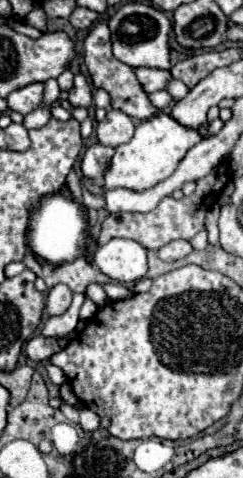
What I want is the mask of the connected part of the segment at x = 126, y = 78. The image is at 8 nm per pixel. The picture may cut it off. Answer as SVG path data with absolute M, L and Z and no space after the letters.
M97 24L89 34L87 38L83 40L83 50L85 50L85 64L87 64L87 70L91 74L91 82L99 88L105 88L109 94L111 94L111 100L113 100L113 108L119 108L123 110L125 114L129 114L131 118L137 118L137 120L147 120L151 118L157 110L151 106L151 102L147 100L147 94L143 92L141 84L137 82L135 74L133 74L133 68L119 62L113 54L111 54L111 34L109 34L109 28L107 24Z

